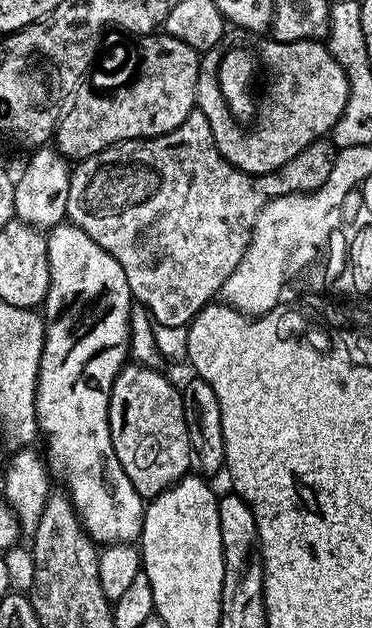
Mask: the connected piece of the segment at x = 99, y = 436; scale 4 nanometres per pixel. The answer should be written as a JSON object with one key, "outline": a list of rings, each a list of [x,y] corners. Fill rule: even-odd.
{"outline":[[[54,224],[46,233],[49,250],[49,290],[43,299],[45,339],[39,362],[39,378],[35,381],[35,421],[39,432],[47,435],[45,459],[52,477],[63,479],[62,487],[71,498],[84,530],[96,545],[129,544],[138,541],[143,529],[144,497],[133,490],[129,474],[117,462],[113,438],[109,430],[109,394],[117,374],[128,363],[131,350],[131,305],[133,297],[121,262],[113,258],[85,230],[75,224]]]}

